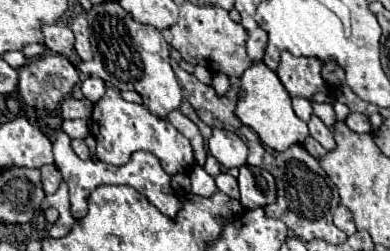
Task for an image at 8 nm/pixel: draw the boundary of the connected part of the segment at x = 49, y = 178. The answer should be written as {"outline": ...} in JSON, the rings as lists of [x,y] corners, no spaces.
{"outline":[[[45,165],[41,167],[41,177],[43,177],[43,191],[47,195],[55,193],[59,189],[59,183],[61,183],[61,173],[55,165]]]}

